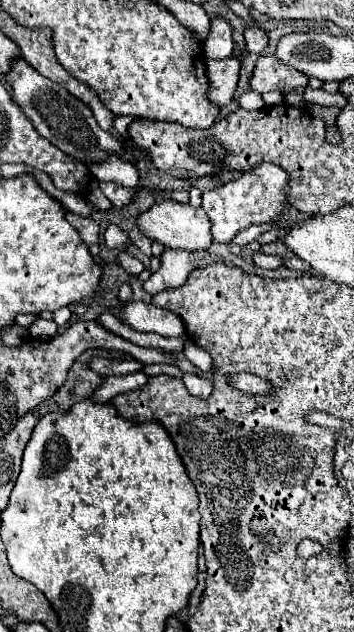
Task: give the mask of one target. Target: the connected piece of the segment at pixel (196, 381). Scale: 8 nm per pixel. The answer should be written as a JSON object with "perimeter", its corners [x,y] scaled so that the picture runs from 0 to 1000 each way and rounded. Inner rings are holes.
{"perimeter":[[[520,592],[514,604],[525,608],[531,620],[537,620],[542,627],[559,627],[559,630],[588,630],[588,627],[599,623],[599,617],[605,617],[605,611],[599,611],[599,601],[588,601],[582,595]]]}

